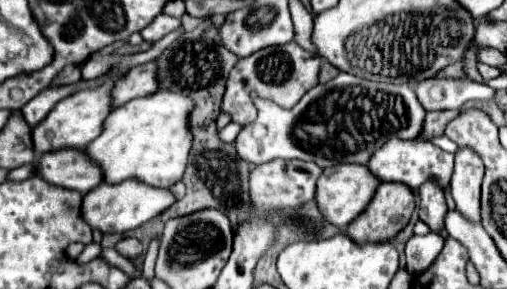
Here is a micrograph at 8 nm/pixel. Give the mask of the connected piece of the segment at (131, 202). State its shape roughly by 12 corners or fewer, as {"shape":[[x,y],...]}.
{"shape":[[138,180],[102,182],[82,198],[82,220],[124,234],[174,204]]}

